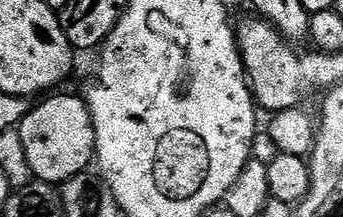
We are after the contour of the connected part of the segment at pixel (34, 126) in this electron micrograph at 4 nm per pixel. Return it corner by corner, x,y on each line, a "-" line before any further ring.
50,94
45,97
46,100
43,104
35,103
31,107
30,113
23,118
21,124
18,125
18,133
20,138
24,138
24,152
28,154
28,164
32,166
35,177
43,184
53,184
55,186
61,186
65,180
71,180
76,174
87,171
95,163
96,160
96,149
94,147
94,119
90,113
90,108
86,104
85,99
81,95
78,96
54,96
58,94

